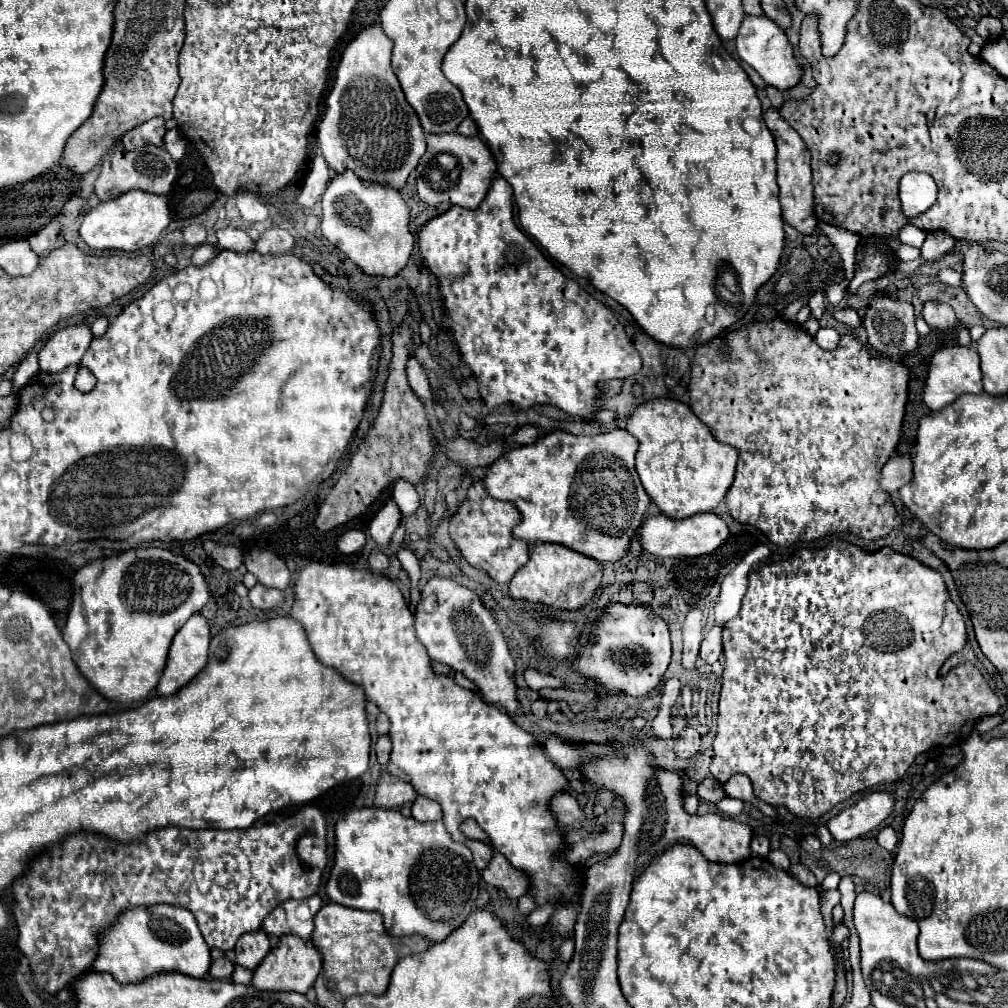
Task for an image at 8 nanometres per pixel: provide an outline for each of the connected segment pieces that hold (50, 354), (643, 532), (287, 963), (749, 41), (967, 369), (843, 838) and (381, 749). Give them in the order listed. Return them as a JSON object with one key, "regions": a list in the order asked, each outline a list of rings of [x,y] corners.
{"regions":[[[[68,326],[54,332],[40,350],[40,372],[58,374],[70,364],[78,364],[92,342],[88,326]]],[[[712,512],[706,514],[694,514],[690,518],[682,518],[682,520],[672,520],[666,514],[656,514],[656,516],[648,516],[638,532],[636,532],[640,546],[644,552],[654,554],[654,556],[670,556],[670,558],[686,558],[686,556],[704,556],[714,552],[720,544],[724,544],[730,536],[726,522]]],[[[286,934],[280,938],[278,946],[270,950],[270,954],[262,960],[262,964],[254,970],[252,986],[262,992],[298,992],[306,994],[308,988],[316,982],[322,968],[322,958],[312,942],[304,942],[298,936]]],[[[744,16],[738,36],[736,36],[736,52],[746,64],[750,64],[764,78],[766,84],[770,84],[774,88],[786,90],[800,82],[800,66],[794,60],[792,46],[788,42],[784,30],[778,28],[766,16]]],[[[946,346],[940,348],[930,362],[928,368],[928,378],[924,386],[924,404],[930,410],[942,410],[946,404],[954,402],[960,394],[972,392],[972,394],[982,394],[982,372],[980,372],[980,358],[978,352],[972,346]]],[[[888,792],[866,794],[860,802],[852,804],[844,812],[828,820],[826,826],[836,842],[846,844],[878,828],[890,816],[892,806],[894,806],[894,798]]],[[[380,736],[376,742],[376,756],[378,762],[386,762],[390,758],[390,750],[392,750],[392,740],[390,736]]]]}

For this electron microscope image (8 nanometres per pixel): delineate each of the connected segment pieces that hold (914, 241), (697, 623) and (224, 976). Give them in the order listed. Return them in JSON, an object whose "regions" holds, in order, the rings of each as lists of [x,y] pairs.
{"regions":[[[[906,224],[906,226],[900,230],[898,240],[900,240],[902,244],[906,244],[906,246],[920,248],[920,246],[924,244],[924,240],[926,240],[926,232],[920,230],[920,228],[916,228],[914,224]]],[[[692,612],[686,616],[684,626],[682,626],[682,636],[684,636],[684,652],[682,652],[682,664],[686,668],[694,668],[698,648],[702,642],[702,616],[700,612]]],[[[218,958],[210,966],[210,976],[216,980],[230,980],[232,972],[234,972],[234,962],[230,962],[228,958]]]]}

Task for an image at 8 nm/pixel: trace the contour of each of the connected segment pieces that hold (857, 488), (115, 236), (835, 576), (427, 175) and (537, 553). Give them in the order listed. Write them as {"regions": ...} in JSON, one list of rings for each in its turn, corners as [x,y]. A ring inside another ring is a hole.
{"regions":[[[[774,318],[770,322],[756,322],[756,324],[744,326],[744,328],[738,328],[738,330],[728,328],[720,338],[699,345],[693,357],[691,378],[687,387],[690,398],[689,406],[702,422],[706,422],[712,428],[716,440],[732,444],[740,454],[734,482],[726,494],[726,506],[728,506],[732,518],[738,522],[756,526],[776,546],[790,546],[798,540],[812,542],[812,540],[824,538],[826,534],[840,534],[846,530],[862,536],[864,540],[874,540],[874,538],[888,534],[894,526],[900,526],[904,518],[896,514],[896,508],[892,506],[888,496],[884,498],[884,494],[880,494],[878,474],[900,440],[900,426],[902,426],[904,406],[906,406],[906,398],[908,398],[908,378],[910,378],[910,370],[906,366],[892,362],[872,350],[868,352],[868,348],[862,346],[854,336],[842,336],[838,350],[826,352],[814,342],[812,336],[808,336],[804,332],[802,326],[790,324],[782,318]],[[722,342],[728,348],[732,348],[732,354],[730,352],[722,354],[722,348],[724,348],[724,346],[720,346]]],[[[130,190],[114,200],[100,202],[90,208],[80,226],[80,238],[92,250],[124,250],[136,252],[158,240],[160,232],[170,224],[170,206],[166,194],[150,194],[144,190]]],[[[832,540],[828,546],[824,548],[798,548],[790,558],[786,560],[778,560],[778,562],[770,562],[770,564],[762,564],[760,568],[756,570],[750,570],[748,574],[748,588],[746,588],[746,594],[742,598],[742,608],[738,612],[736,618],[728,620],[724,624],[724,656],[726,656],[726,664],[724,664],[724,674],[722,674],[722,692],[720,692],[720,714],[718,714],[718,732],[714,736],[714,742],[712,742],[712,750],[714,750],[714,756],[712,756],[712,764],[710,764],[710,772],[716,780],[720,782],[726,782],[730,776],[734,774],[746,774],[750,780],[752,780],[752,786],[754,786],[754,796],[766,804],[772,804],[772,806],[786,806],[792,814],[796,814],[798,818],[820,818],[824,816],[826,812],[830,812],[836,804],[848,800],[850,796],[854,796],[856,792],[862,792],[862,790],[868,790],[876,784],[894,784],[898,782],[906,772],[908,768],[912,766],[914,758],[918,754],[924,754],[928,750],[934,750],[934,748],[948,748],[948,746],[960,746],[964,744],[964,740],[970,736],[970,732],[974,730],[974,724],[982,718],[982,716],[988,716],[988,714],[998,714],[1000,710],[1000,700],[998,696],[992,692],[992,688],[988,686],[988,682],[984,680],[984,676],[980,674],[980,670],[974,666],[974,664],[960,664],[956,668],[950,670],[948,676],[940,676],[940,668],[942,664],[946,662],[948,656],[956,652],[960,652],[964,646],[966,646],[966,624],[964,624],[964,618],[962,614],[958,612],[956,604],[950,600],[948,596],[948,588],[946,588],[946,582],[942,578],[942,574],[934,568],[928,568],[924,564],[920,564],[916,558],[910,558],[906,554],[900,554],[900,552],[894,552],[892,548],[880,548],[876,552],[866,552],[862,550],[860,546],[848,542],[848,540]]],[[[426,134],[428,150],[416,166],[416,190],[422,202],[430,206],[458,204],[462,208],[476,208],[496,172],[496,162],[478,136],[466,138],[460,134]]],[[[534,544],[530,548],[530,560],[514,574],[508,588],[514,598],[522,598],[532,604],[546,604],[554,610],[580,610],[596,596],[602,576],[604,568],[594,558],[558,544]]]]}

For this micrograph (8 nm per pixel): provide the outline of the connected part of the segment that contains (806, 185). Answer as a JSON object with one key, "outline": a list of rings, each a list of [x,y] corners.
{"outline":[[[768,108],[764,112],[764,122],[772,136],[776,138],[776,176],[778,176],[778,186],[780,186],[780,204],[782,204],[782,216],[784,220],[794,226],[802,234],[812,234],[816,232],[818,220],[814,218],[814,190],[812,190],[812,174],[810,174],[810,154],[796,130],[790,128],[790,124],[780,116],[776,108]]]}

